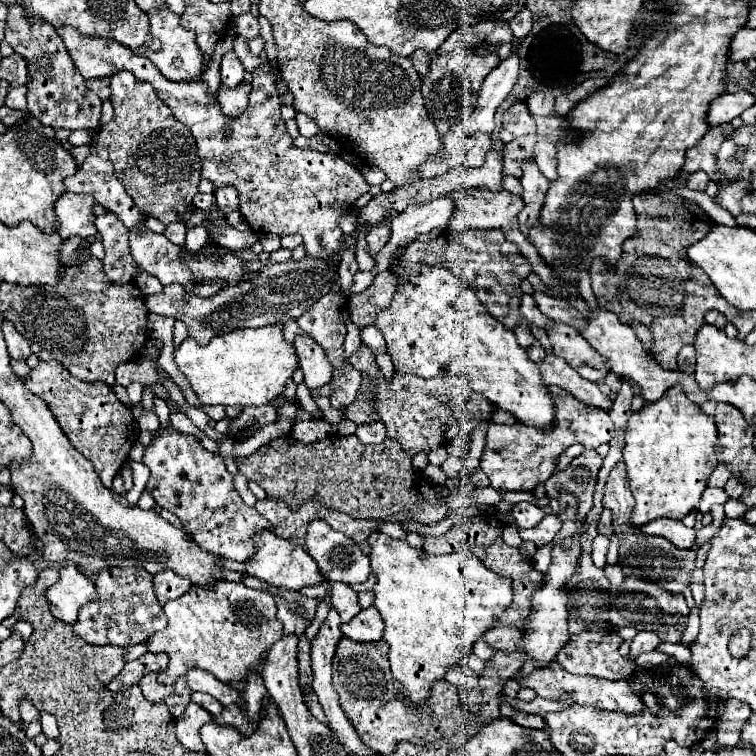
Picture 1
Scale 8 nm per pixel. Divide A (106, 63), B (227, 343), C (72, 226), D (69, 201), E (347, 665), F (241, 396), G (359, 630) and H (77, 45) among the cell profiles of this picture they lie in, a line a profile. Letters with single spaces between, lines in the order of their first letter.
A H
B F
C D
E
G

